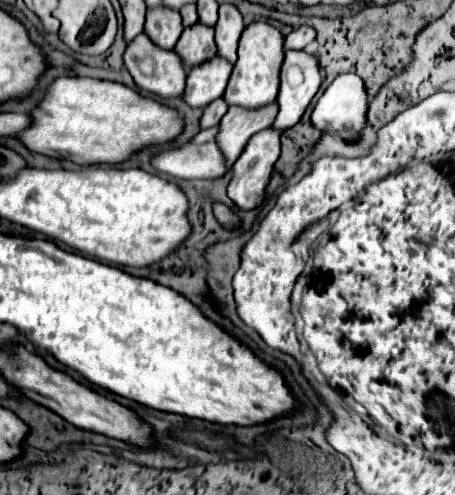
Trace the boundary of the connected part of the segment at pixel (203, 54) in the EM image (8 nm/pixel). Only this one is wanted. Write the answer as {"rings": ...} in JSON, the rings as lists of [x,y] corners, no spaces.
{"rings":[[[194,24],[192,28],[186,28],[180,40],[176,42],[174,52],[180,56],[186,70],[212,60],[216,56],[214,28],[204,28],[202,24]]]}

